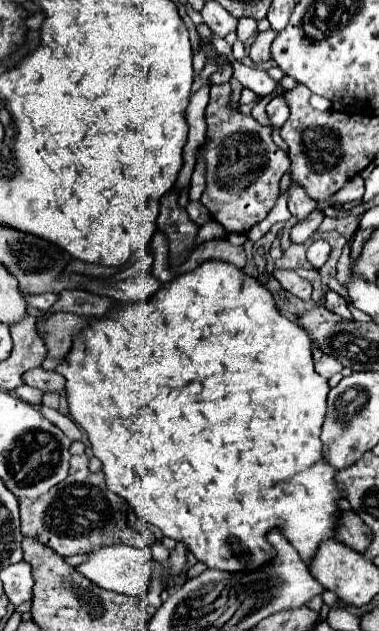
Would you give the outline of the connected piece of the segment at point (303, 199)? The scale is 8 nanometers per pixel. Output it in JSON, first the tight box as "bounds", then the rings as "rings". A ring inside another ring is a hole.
{"bounds":[289,187,317,221],"rings":[[[291,187],[289,191],[289,211],[293,217],[299,221],[307,219],[307,215],[317,207],[317,203],[301,189],[301,187]]]}

